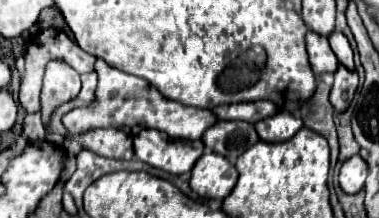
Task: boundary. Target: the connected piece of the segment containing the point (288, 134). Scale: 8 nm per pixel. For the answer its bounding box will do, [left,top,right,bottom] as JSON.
[255,112,303,142]

